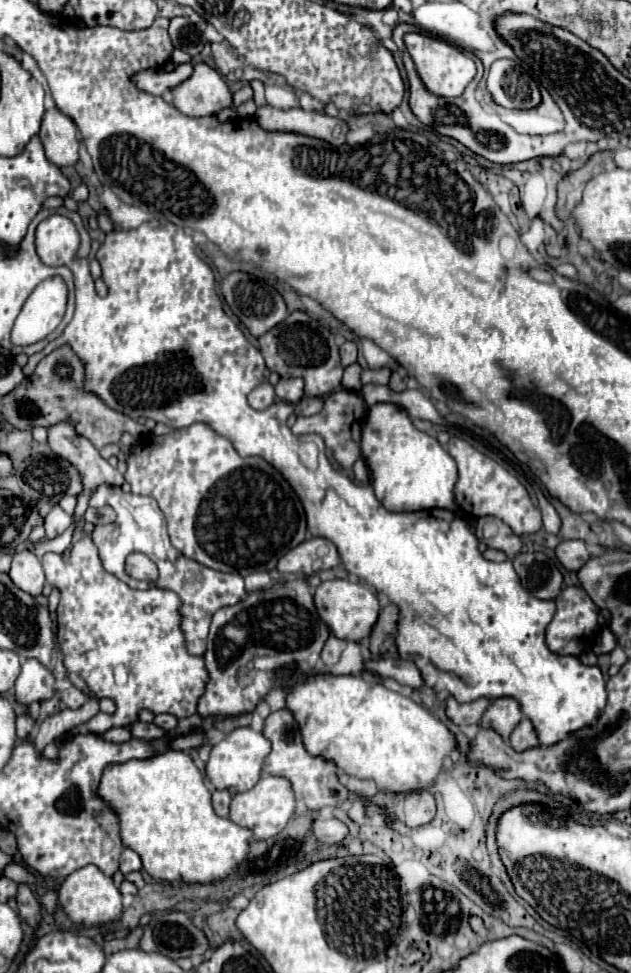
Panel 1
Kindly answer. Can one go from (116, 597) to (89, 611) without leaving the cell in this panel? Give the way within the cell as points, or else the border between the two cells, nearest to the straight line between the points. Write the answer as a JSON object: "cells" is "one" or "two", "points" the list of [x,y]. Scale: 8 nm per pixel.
{"cells":"one","points":[[94,595]]}

